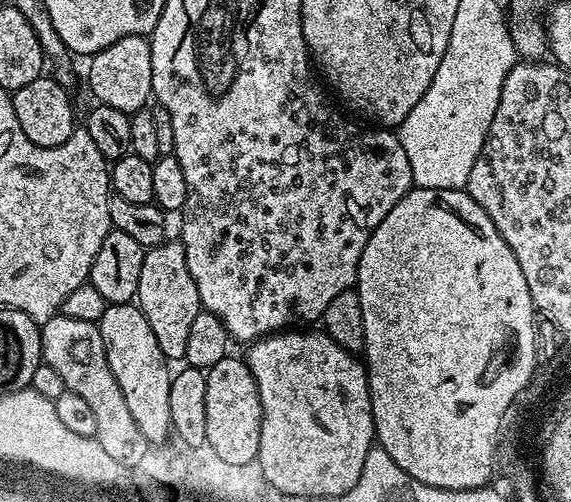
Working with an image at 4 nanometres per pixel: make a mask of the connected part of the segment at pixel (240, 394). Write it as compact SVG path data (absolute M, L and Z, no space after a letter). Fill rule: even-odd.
M235 355L218 359L214 367L205 372L206 381L206 441L214 447L215 454L223 462L232 463L241 467L248 467L256 461L258 455L258 439L262 433L262 407L258 399L258 387L248 367L247 360L240 361Z

